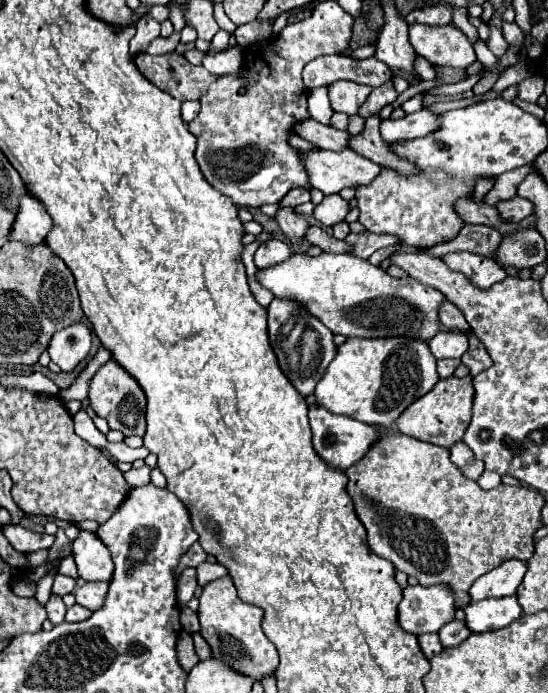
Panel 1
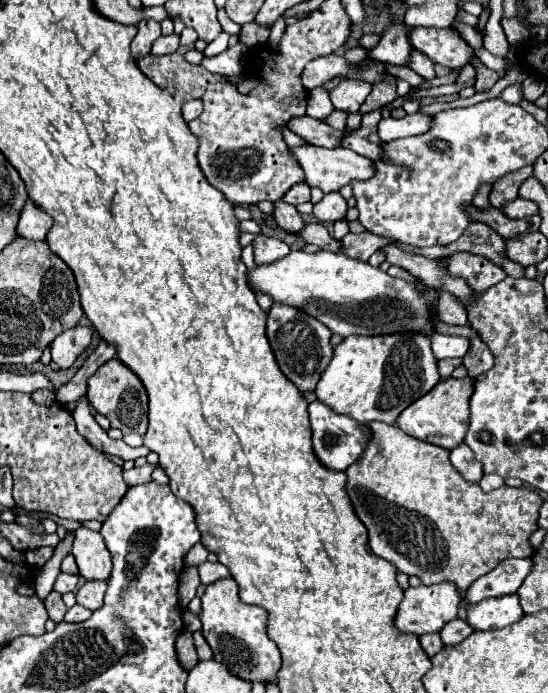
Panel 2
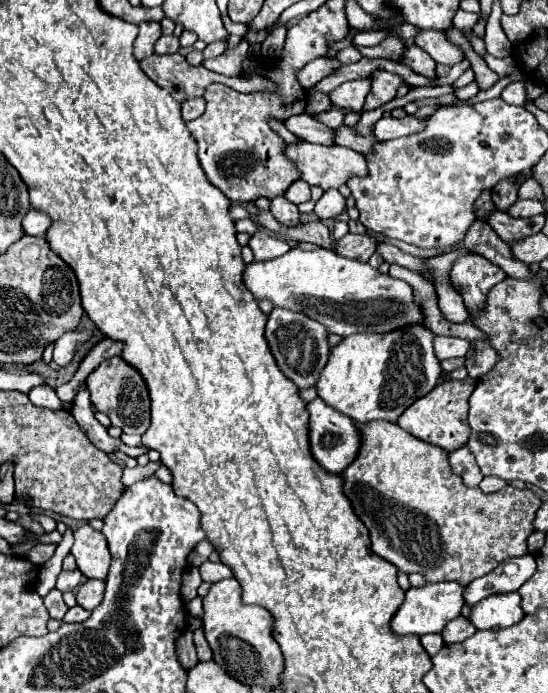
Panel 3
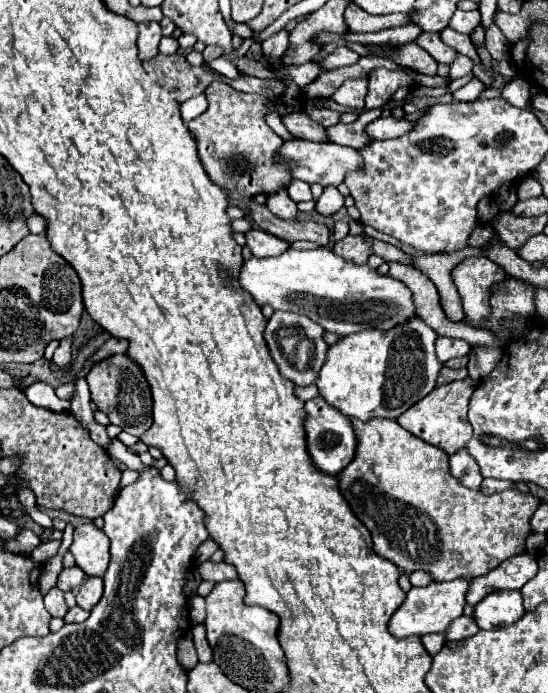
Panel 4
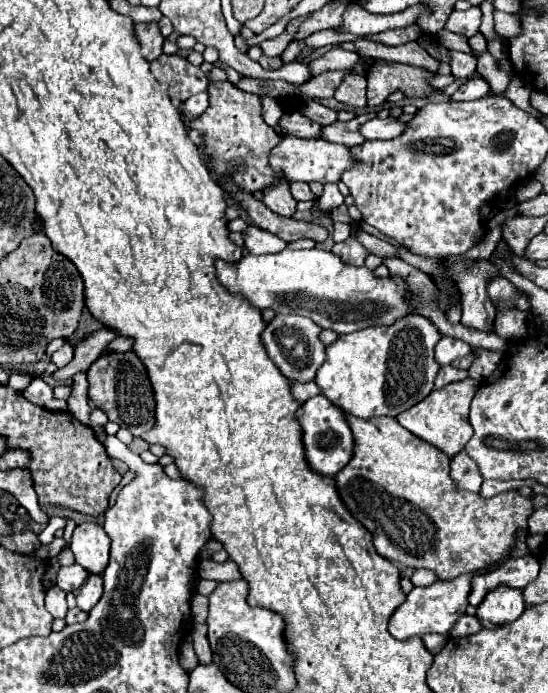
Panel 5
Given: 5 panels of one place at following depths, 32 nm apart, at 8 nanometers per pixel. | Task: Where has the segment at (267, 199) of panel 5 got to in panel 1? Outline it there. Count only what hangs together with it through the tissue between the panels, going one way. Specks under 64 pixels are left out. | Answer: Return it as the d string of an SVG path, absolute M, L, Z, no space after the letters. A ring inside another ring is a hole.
M290 206L278 208L276 222L282 228L282 232L292 240L292 244L298 244L304 238L304 232L308 228L308 222L300 214L296 214L296 210Z

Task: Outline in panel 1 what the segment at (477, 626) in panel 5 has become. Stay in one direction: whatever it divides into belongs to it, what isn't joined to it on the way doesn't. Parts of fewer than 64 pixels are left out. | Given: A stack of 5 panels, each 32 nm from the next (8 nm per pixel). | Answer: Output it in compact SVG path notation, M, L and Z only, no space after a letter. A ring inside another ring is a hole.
M452 620L452 622L448 622L448 624L438 632L442 646L456 646L456 644L460 644L464 638L468 638L470 634L472 634L472 632L468 632L466 622L462 622L462 620Z

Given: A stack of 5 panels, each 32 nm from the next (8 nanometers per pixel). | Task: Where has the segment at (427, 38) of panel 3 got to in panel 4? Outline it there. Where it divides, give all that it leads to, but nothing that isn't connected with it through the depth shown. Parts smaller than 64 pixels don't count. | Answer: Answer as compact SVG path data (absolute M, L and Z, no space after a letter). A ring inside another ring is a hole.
M422 32L416 40L418 46L422 46L436 62L442 62L442 64L452 64L454 58L456 58L456 52L452 48L448 48L438 34L428 34L428 32Z

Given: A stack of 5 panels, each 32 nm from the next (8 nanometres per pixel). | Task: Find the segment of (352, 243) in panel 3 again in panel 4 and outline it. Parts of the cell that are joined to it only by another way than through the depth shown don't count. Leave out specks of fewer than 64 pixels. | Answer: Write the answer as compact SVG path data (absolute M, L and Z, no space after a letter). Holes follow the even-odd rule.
M348 234L344 240L336 242L332 250L342 258L352 260L354 264L366 264L368 256L372 254L372 248L368 248L364 238L362 236L352 236L352 234Z

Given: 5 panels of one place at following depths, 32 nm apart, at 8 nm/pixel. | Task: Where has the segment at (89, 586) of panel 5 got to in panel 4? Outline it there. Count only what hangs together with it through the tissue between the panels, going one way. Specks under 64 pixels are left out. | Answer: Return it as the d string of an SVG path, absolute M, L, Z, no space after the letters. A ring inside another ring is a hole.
M90 576L76 592L76 602L82 610L92 610L102 598L102 578Z

